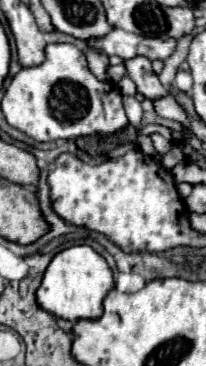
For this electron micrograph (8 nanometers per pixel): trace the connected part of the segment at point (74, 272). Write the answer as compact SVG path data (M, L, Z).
M72 246L56 254L44 272L38 288L38 304L56 318L70 322L96 320L102 316L102 300L114 288L114 278L108 262L90 246Z

